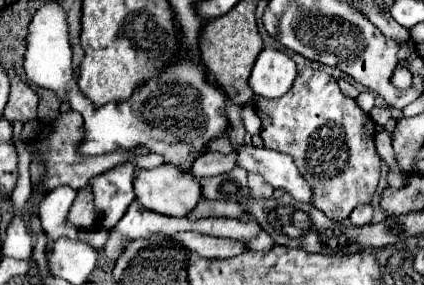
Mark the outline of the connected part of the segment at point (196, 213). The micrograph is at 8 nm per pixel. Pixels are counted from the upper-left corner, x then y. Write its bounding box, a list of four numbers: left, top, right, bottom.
[190,199,254,221]

